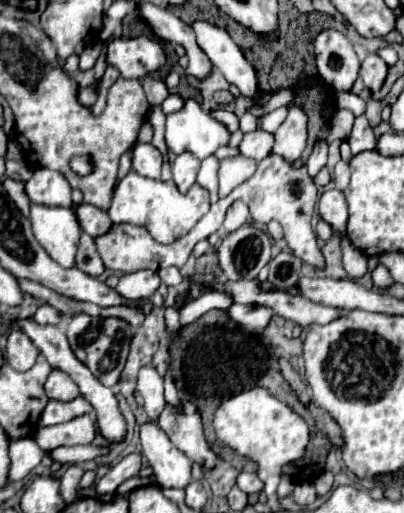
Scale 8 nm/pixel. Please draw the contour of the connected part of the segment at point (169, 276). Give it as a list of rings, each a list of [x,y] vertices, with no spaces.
[[[170,266],[170,268],[160,268],[158,274],[160,274],[160,278],[162,278],[162,282],[164,282],[166,286],[176,286],[176,284],[180,284],[180,282],[184,280],[182,274],[180,274],[180,270],[174,268],[174,266]]]

